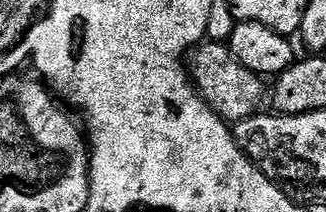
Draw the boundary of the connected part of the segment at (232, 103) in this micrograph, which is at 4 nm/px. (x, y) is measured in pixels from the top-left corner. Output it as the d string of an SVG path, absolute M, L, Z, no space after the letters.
M205 41L195 48L196 55L190 59L190 79L200 98L208 104L225 123L235 125L244 119L251 119L261 110L260 102L266 99L266 83L259 75L246 69L238 60L232 58L232 52L223 42Z

